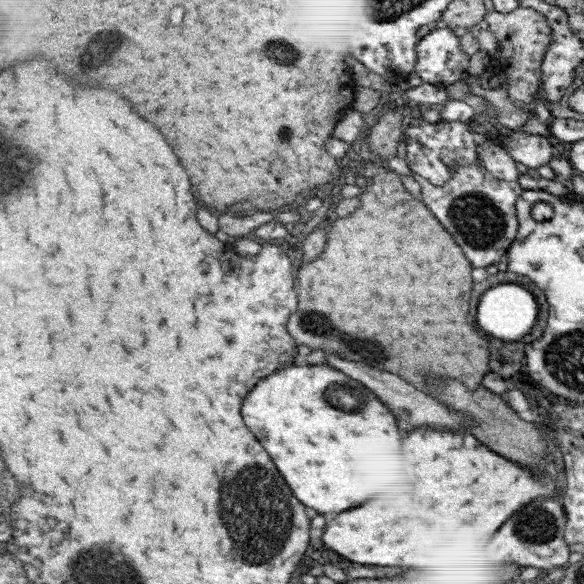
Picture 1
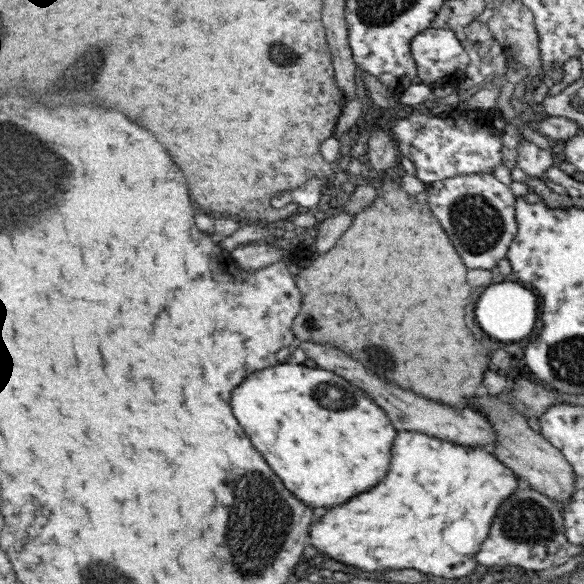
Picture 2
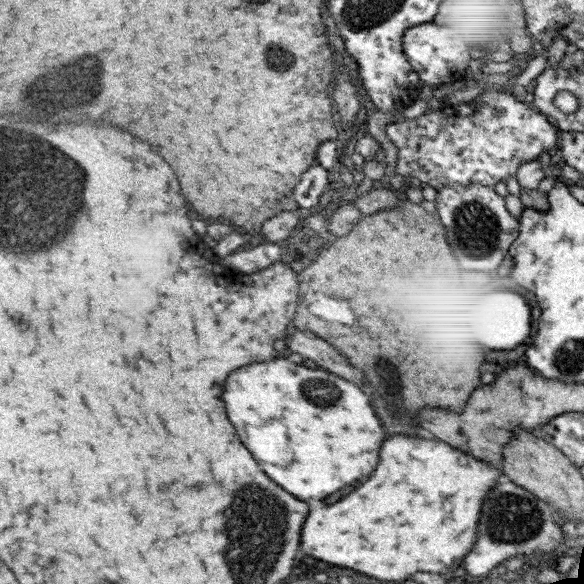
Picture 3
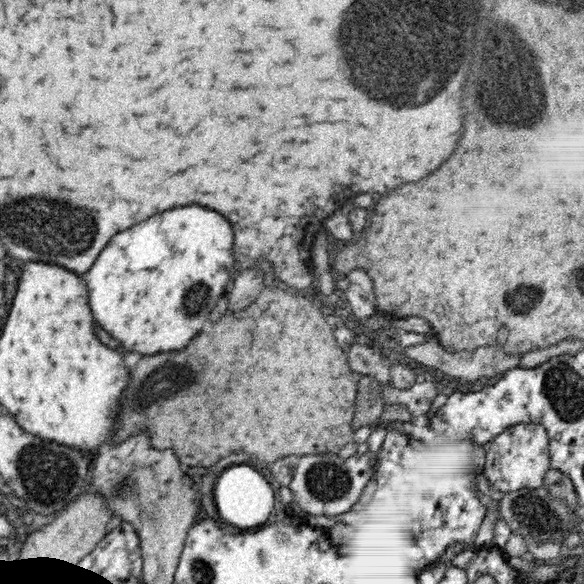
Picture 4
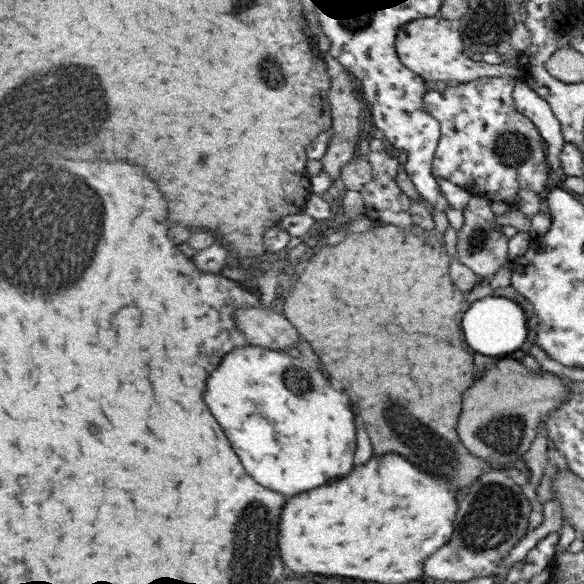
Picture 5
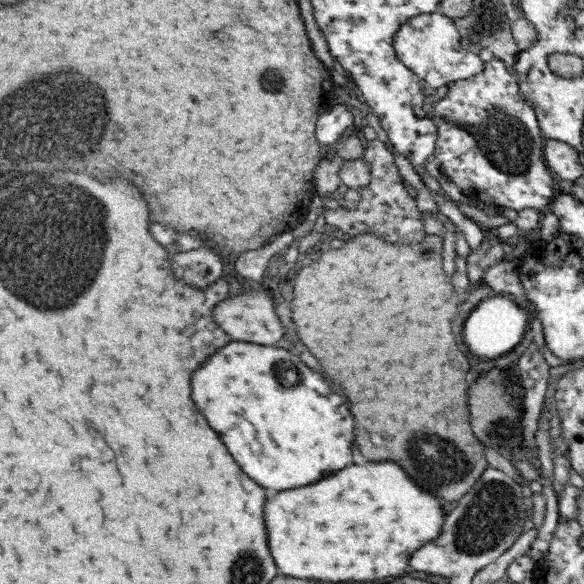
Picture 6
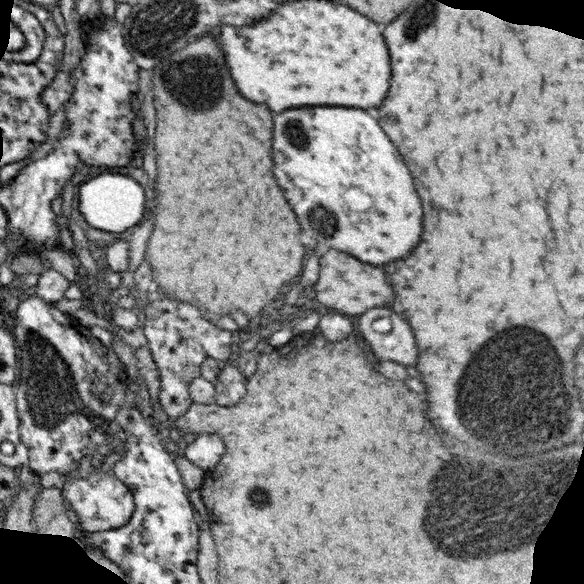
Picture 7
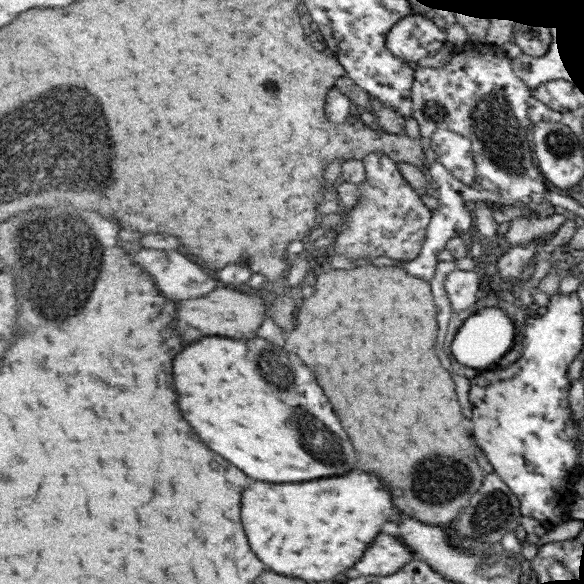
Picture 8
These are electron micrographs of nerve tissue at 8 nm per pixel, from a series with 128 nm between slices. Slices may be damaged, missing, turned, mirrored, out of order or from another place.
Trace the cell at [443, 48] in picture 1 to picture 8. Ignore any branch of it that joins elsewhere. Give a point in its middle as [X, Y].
[415, 37]

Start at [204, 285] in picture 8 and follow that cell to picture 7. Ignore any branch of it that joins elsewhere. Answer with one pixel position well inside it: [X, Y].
[397, 345]

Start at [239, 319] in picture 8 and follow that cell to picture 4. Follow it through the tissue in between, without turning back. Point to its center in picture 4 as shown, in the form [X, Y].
[247, 285]

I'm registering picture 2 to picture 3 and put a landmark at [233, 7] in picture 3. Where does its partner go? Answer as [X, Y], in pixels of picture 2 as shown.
[233, 7]

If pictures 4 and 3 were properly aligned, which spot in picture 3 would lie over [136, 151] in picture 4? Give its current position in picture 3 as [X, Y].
[169, 462]

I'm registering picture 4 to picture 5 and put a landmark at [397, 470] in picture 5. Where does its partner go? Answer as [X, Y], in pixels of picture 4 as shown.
[104, 377]

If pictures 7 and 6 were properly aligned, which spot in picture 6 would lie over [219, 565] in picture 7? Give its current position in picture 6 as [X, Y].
[293, 10]

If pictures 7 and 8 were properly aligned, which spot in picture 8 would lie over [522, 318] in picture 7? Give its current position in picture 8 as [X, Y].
[63, 326]

